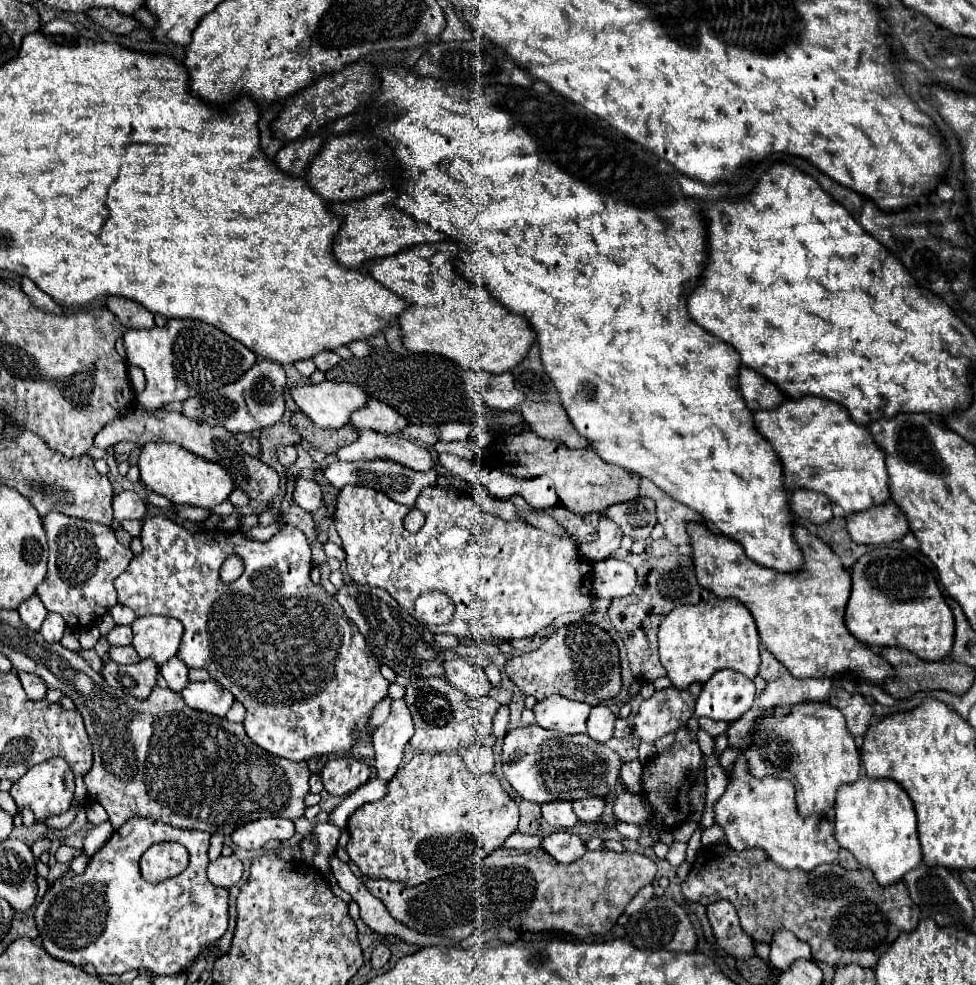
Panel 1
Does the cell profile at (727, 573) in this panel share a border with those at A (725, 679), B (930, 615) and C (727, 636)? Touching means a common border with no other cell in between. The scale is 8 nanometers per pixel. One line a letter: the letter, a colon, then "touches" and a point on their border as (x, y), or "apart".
A: apart
B: touches (844, 617)
C: touches (749, 613)

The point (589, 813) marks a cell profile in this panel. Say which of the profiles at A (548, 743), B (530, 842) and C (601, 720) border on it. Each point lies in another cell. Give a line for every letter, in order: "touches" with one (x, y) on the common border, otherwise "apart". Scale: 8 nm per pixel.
A: touches (590, 797)
B: apart
C: apart

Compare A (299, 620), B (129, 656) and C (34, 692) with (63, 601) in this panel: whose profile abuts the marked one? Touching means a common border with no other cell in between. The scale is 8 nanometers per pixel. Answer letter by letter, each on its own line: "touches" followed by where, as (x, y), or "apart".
A: touches (118, 575)
B: apart
C: apart

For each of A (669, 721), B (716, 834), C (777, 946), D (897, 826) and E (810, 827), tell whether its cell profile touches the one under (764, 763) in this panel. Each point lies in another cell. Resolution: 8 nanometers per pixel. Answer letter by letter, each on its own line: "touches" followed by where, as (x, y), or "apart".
A: apart
B: apart
C: apart
D: touches (840, 786)
E: touches (789, 781)

